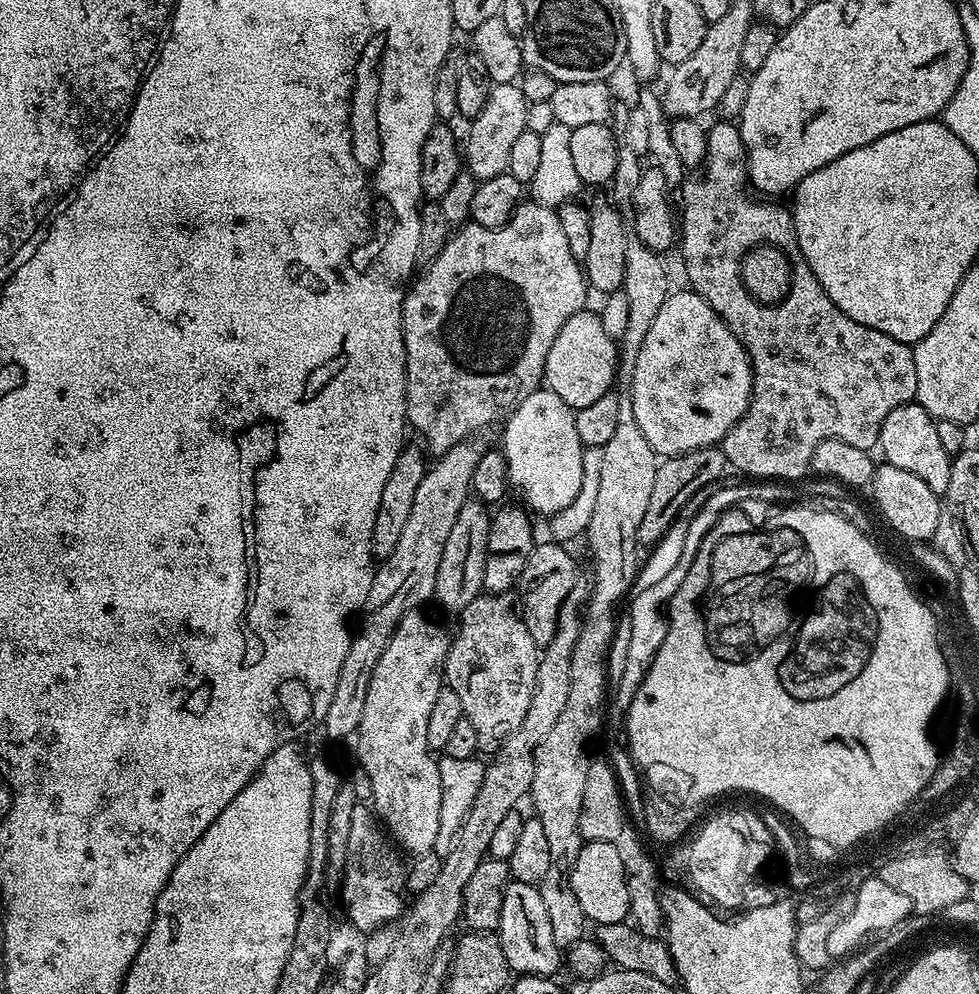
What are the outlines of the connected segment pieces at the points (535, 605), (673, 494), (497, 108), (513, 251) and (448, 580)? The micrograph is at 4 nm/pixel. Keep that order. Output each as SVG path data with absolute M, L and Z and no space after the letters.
M560 542L552 544L537 543L520 575L519 587L524 588L524 597L518 600L518 611L524 619L526 630L530 630L530 638L538 646L548 644L558 630L560 611L568 597L573 595L576 584L576 560L567 552Z
M720 446L699 448L693 452L687 452L684 456L670 456L661 459L654 477L654 486L651 487L646 514L643 515L642 524L638 527L639 543L644 546L657 544L666 534L666 530L670 530L670 526L676 521L676 515L680 513L682 506L686 506L686 502L690 502L694 494L715 485L717 483L715 480L723 474L724 468L726 469L724 449Z
M519 83L493 84L486 98L486 106L476 116L471 117L468 128L468 141L462 144L462 160L466 171L477 182L498 178L508 170L510 150L518 134L526 130L526 110L528 109L526 94L522 94Z
M521 202L516 207L512 220L501 228L487 228L468 222L449 235L438 255L427 265L424 276L417 275L404 293L404 345L406 346L406 374L408 375L408 418L407 423L424 439L423 447L434 452L444 453L456 443L462 442L470 434L479 433L492 423L503 421L508 413L514 411L531 392L541 387L546 366L546 354L558 338L558 330L566 326L566 318L585 307L584 299L590 295L590 289L584 278L581 261L570 254L570 245L566 243L566 234L562 231L559 211L535 202Z
M469 498L459 511L454 526L447 535L445 549L442 550L442 558L438 564L434 600L446 611L459 614L466 605L474 602L476 596L481 595L484 586L482 570L486 566L488 531L491 525L492 521L485 505L475 498Z

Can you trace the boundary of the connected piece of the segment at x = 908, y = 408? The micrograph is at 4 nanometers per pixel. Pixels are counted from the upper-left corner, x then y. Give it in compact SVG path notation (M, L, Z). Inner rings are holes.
M918 403L903 404L898 410L890 410L886 414L886 422L882 422L879 451L884 451L883 459L902 470L910 470L910 474L918 474L930 490L938 494L947 493L950 486L950 466L952 457L942 450L942 441L938 439L936 421L924 407Z

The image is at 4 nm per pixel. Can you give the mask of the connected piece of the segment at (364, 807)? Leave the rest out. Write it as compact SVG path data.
M357 802L354 814L350 814L350 842L344 855L342 885L348 916L361 934L383 929L392 924L391 920L399 921L405 911L406 900L404 904L400 891L403 893L406 888L406 868L403 863L400 865L399 855L401 853L386 835L380 817L367 803Z

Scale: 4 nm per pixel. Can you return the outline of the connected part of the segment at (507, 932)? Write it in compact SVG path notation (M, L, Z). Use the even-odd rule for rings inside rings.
M512 880L506 886L502 898L502 914L496 927L500 938L502 954L506 954L506 962L513 973L522 976L550 976L555 977L556 971L562 968L562 949L554 942L554 930L550 926L550 913L542 903L542 894L535 884Z

